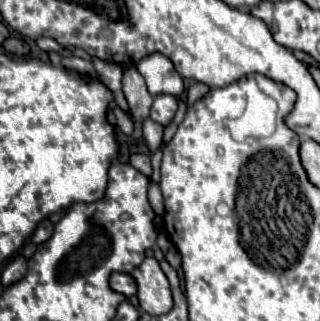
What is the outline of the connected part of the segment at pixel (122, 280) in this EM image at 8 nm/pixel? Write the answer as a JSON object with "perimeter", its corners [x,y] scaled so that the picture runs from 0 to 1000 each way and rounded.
{"perimeter":[[[353,850],[347,857],[347,894],[359,907],[397,919],[397,925],[428,913],[428,882],[422,882],[422,869],[403,850]]]}

